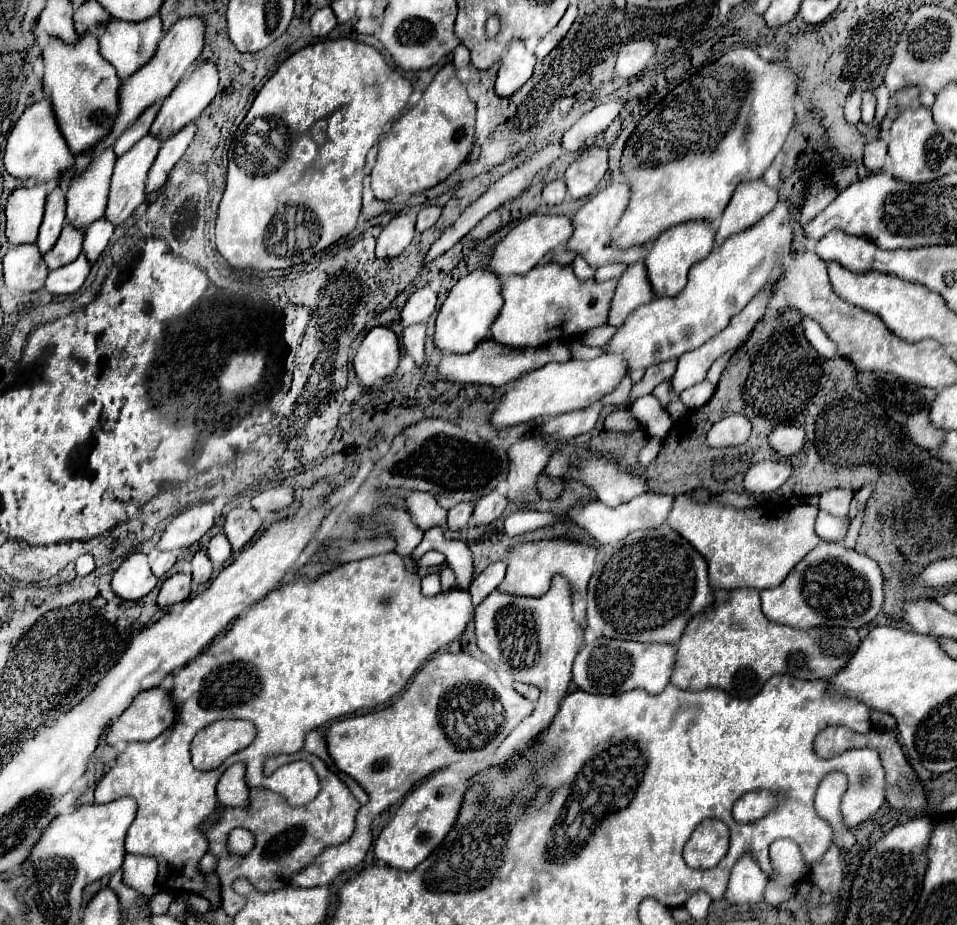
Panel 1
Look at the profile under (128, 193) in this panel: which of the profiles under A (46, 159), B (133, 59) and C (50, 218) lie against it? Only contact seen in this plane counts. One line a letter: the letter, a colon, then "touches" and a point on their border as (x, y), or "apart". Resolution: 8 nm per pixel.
A: apart
B: apart
C: apart

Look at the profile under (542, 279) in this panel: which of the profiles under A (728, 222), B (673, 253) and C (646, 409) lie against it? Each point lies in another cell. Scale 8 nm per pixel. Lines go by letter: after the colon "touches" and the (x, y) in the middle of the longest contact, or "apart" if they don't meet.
A: apart
B: apart
C: apart

